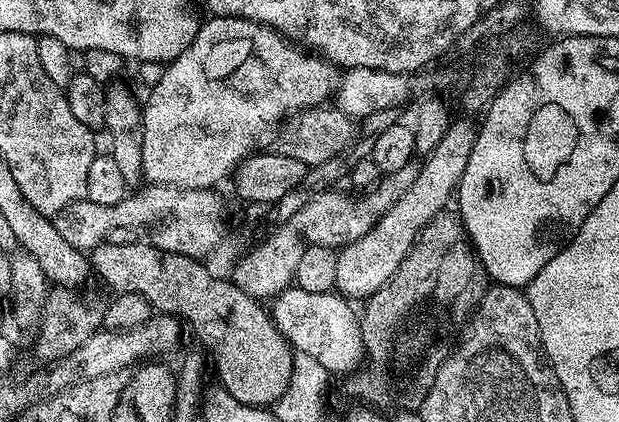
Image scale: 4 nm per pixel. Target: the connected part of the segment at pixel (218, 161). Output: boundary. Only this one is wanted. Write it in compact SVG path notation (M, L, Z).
M213 16L206 19L202 23L201 29L197 32L191 46L183 54L179 54L174 60L164 65L161 77L157 80L157 85L149 92L149 97L143 100L143 164L141 171L144 179L149 184L166 184L167 186L175 186L176 188L208 188L216 189L217 183L221 179L228 177L230 173L236 169L237 165L250 155L258 147L257 139L268 130L272 124L278 125L286 119L287 114L294 110L302 108L312 108L322 105L325 95L330 95L331 80L329 84L329 76L325 73L327 64L324 59L313 58L317 60L308 60L305 56L296 56L290 45L286 43L280 32L272 31L260 24L253 23L252 20L240 20L237 16Z

